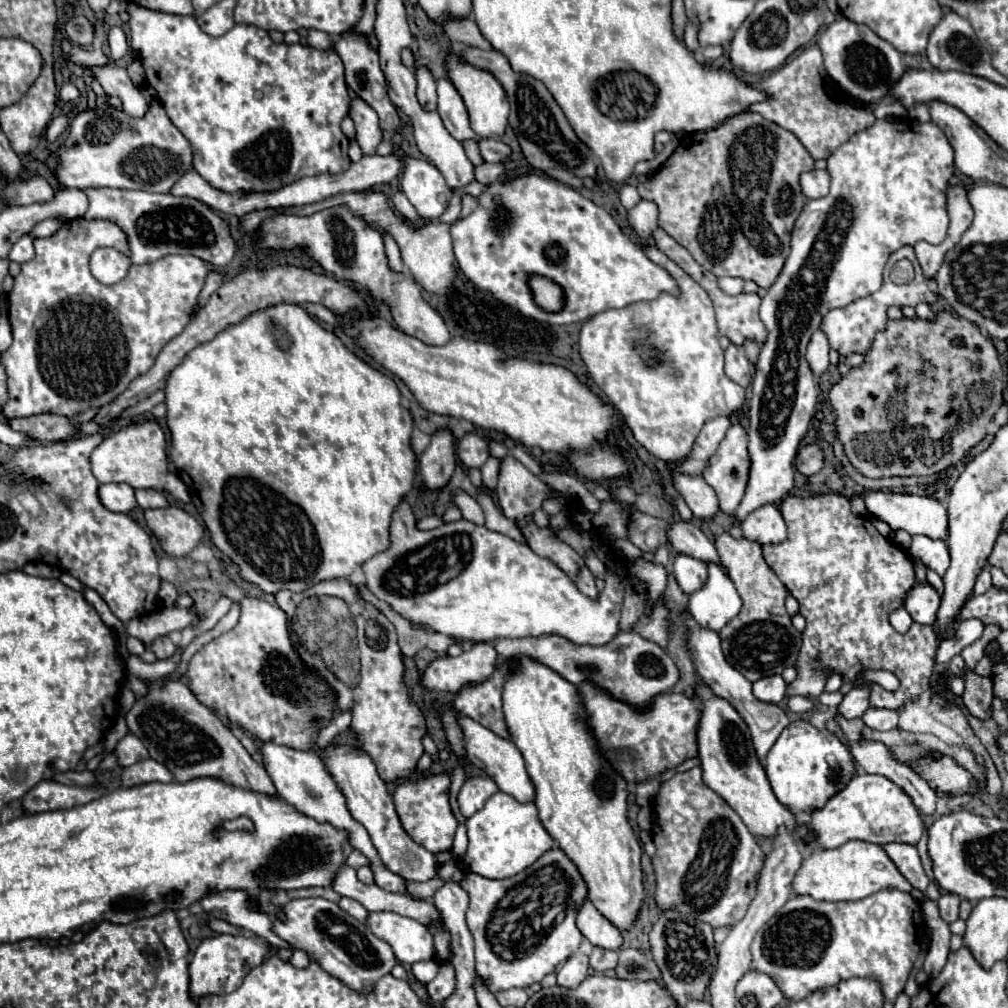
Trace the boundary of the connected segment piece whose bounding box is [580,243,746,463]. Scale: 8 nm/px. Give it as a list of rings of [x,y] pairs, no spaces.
[[[640,243],[642,251],[652,263],[666,267],[674,279],[678,279],[678,287],[682,287],[682,295],[662,293],[652,301],[630,303],[622,309],[608,309],[590,317],[580,331],[580,355],[594,379],[594,383],[608,395],[610,403],[622,413],[626,425],[634,433],[634,439],[646,447],[660,461],[674,461],[684,457],[690,451],[696,435],[708,419],[718,415],[732,417],[734,413],[744,409],[746,389],[734,383],[724,373],[724,351],[718,343],[718,329],[714,319],[714,307],[706,291],[686,273],[678,263],[666,257],[658,247]]]

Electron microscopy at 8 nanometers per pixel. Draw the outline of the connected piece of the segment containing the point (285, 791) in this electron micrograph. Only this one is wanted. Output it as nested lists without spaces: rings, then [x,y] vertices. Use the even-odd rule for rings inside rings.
[[[266,743],[260,751],[266,761],[264,767],[274,781],[278,795],[282,795],[286,803],[290,803],[292,807],[298,807],[298,811],[302,811],[304,815],[310,815],[310,819],[318,819],[318,823],[334,823],[334,827],[338,827],[340,831],[350,831],[350,845],[370,861],[374,883],[384,891],[408,895],[406,879],[402,879],[400,875],[394,875],[382,863],[382,859],[378,859],[378,851],[372,845],[368,831],[350,815],[350,811],[346,811],[346,799],[342,799],[342,791],[338,791],[338,785],[334,783],[334,779],[330,779],[330,773],[326,771],[318,751],[294,751],[292,747],[284,747],[276,743]]]

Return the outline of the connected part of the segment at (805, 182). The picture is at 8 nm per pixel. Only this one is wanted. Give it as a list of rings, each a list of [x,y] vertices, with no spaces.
[[[812,169],[800,175],[800,187],[806,199],[818,199],[828,195],[828,187],[830,187],[830,177],[826,171],[820,169]]]

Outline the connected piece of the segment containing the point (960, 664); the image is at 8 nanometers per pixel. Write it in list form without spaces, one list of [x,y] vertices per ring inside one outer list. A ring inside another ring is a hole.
[[[962,655],[952,657],[950,671],[952,671],[952,675],[960,677],[966,683],[966,689],[962,695],[966,709],[980,721],[988,721],[992,717],[992,681],[990,681],[990,677],[980,677],[974,671],[966,669]]]

